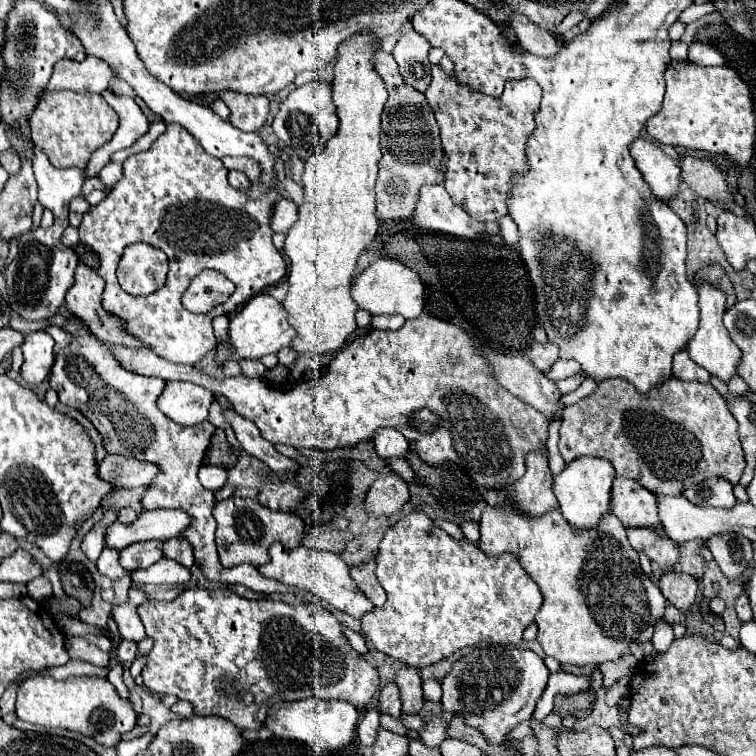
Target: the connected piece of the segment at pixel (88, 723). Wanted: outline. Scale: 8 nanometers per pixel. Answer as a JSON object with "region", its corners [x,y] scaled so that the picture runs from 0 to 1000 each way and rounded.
{"region":[[[40,896],[24,909],[21,948],[56,962],[103,967],[140,988],[156,985],[159,975],[177,964],[183,951],[175,930],[161,925],[140,896],[90,896],[85,901],[69,896]]]}

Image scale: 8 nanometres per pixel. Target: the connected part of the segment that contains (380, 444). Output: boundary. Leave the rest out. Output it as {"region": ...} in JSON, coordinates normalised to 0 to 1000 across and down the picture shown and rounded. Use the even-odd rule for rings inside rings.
{"region":[[[513,565],[497,567],[495,589],[497,589],[500,602],[526,602],[526,604],[534,604],[537,597],[540,597],[540,586],[537,586],[534,575],[529,575],[526,570],[513,567]]]}

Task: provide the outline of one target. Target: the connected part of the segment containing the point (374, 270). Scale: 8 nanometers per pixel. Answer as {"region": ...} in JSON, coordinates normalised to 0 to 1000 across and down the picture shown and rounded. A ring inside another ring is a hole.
{"region":[[[500,340],[476,364],[471,364],[466,377],[466,396],[489,417],[532,417],[534,422],[550,422],[561,406],[561,377],[553,361],[529,345],[519,340]]]}

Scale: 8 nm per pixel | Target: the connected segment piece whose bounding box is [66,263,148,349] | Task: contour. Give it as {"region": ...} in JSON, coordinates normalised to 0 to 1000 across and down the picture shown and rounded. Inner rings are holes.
{"region":[[[106,348],[103,356],[101,356],[101,372],[98,372],[98,377],[90,382],[90,388],[87,388],[87,409],[90,409],[93,414],[98,414],[101,419],[106,419],[106,422],[114,427],[114,433],[116,433],[132,451],[138,451],[138,454],[161,456],[161,459],[172,459],[172,462],[196,462],[196,456],[185,454],[185,448],[180,448],[180,443],[175,443],[175,440],[167,435],[167,430],[164,430],[161,422],[156,422],[153,417],[143,414],[143,411],[135,406],[135,388],[138,388],[138,369],[135,369],[127,358],[122,358],[116,351]]]}

